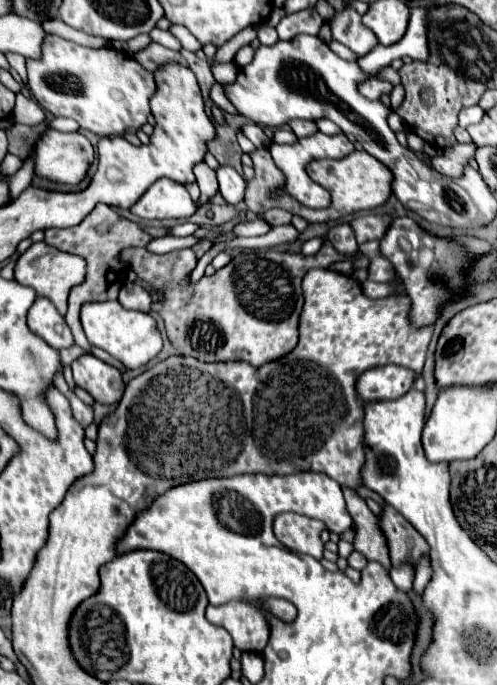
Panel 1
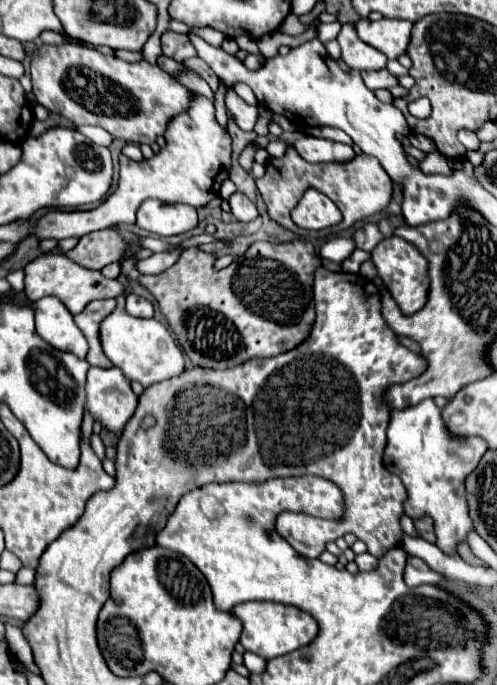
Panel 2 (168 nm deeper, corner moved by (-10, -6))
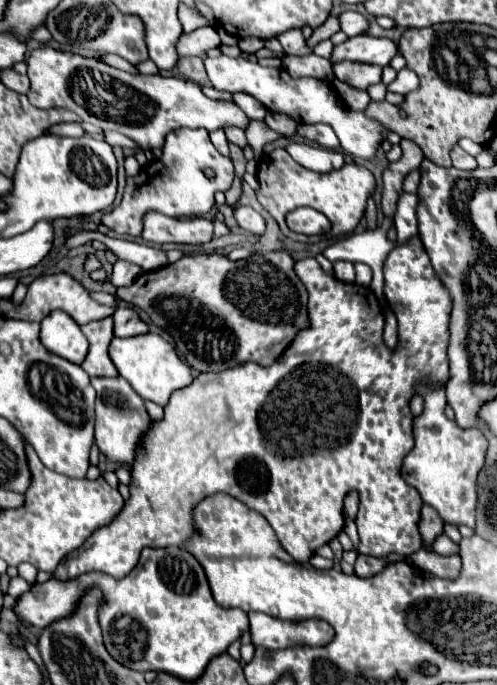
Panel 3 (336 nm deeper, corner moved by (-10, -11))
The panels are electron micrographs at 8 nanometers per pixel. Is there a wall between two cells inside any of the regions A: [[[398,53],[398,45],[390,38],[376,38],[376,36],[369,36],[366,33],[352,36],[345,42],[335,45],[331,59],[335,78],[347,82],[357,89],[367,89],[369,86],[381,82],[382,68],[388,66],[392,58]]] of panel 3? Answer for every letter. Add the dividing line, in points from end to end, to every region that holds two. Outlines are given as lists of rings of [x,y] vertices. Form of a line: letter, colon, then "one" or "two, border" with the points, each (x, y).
A: two, border (333, 63), (342, 59), (350, 59), (376, 63), (382, 67)

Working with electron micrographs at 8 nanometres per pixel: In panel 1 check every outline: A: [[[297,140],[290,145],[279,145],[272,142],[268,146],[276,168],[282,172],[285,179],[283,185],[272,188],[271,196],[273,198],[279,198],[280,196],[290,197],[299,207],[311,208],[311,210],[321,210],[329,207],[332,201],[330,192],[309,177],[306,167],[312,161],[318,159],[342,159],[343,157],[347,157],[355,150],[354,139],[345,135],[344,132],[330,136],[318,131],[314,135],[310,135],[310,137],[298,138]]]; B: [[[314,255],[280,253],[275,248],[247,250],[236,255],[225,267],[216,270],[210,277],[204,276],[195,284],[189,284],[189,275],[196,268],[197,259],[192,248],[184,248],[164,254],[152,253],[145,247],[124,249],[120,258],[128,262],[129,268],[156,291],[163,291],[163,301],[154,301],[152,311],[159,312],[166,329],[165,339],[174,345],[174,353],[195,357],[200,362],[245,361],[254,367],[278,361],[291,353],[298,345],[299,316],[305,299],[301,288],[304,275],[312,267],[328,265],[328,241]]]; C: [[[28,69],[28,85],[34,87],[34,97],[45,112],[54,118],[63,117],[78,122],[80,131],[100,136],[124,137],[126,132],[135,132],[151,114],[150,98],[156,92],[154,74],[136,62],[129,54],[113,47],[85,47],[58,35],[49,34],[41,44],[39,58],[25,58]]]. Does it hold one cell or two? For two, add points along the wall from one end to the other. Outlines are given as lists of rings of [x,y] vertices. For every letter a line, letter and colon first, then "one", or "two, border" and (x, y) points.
A: one
B: one
C: one

